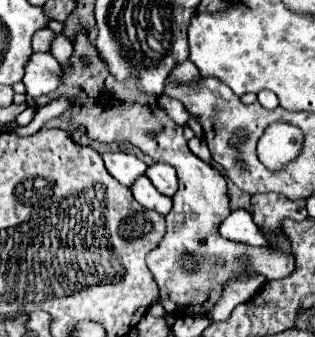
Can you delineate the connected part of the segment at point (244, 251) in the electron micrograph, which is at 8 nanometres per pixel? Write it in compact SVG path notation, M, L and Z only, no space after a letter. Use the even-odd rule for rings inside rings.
M79 35L75 41L75 51L71 57L71 65L63 67L65 77L63 77L63 87L59 87L57 93L45 95L43 99L35 99L39 107L47 105L49 101L67 95L73 97L73 107L69 111L65 111L61 117L65 117L67 121L73 123L81 123L87 127L87 135L91 139L97 141L117 141L117 143L125 143L129 141L131 145L139 147L143 153L147 153L149 157L153 157L155 161L163 161L167 165L171 165L177 171L179 177L179 189L173 195L173 209L171 213L165 217L167 219L167 233L163 237L163 241L159 243L159 247L155 247L149 255L147 255L147 267L153 273L159 289L161 289L161 305L165 307L165 311L173 317L189 317L189 315L201 315L201 317L211 317L213 307L221 301L223 297L223 289L229 281L239 279L243 275L263 275L267 281L271 279L283 279L287 277L287 273L291 273L295 269L295 259L291 253L285 253L279 245L273 243L273 249L269 247L251 247L245 243L235 243L229 241L225 237L219 235L219 225L225 221L225 217L231 213L229 209L229 193L227 193L227 179L225 175L215 169L213 165L205 163L203 159L199 159L197 155L191 153L191 149L187 147L187 141L183 137L183 127L175 125L167 113L157 105L157 97L153 95L135 95L135 87L125 87L125 83L115 83L111 79L111 75L107 75L105 63L99 59L99 53L95 49L95 43L87 37L87 35ZM79 51L87 51L87 63L79 63ZM183 251L191 251L191 253L201 253L205 255L205 265L203 269L199 269L199 273L193 273L193 277L177 277L177 255ZM243 257L249 257L251 265L243 265Z

